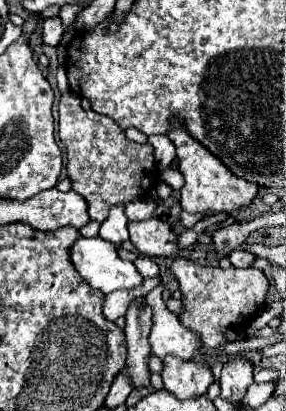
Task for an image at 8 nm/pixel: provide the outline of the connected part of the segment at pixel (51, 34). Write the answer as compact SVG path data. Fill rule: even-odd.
M59 16L43 20L43 44L59 46L61 36L63 36L63 24L61 24Z

